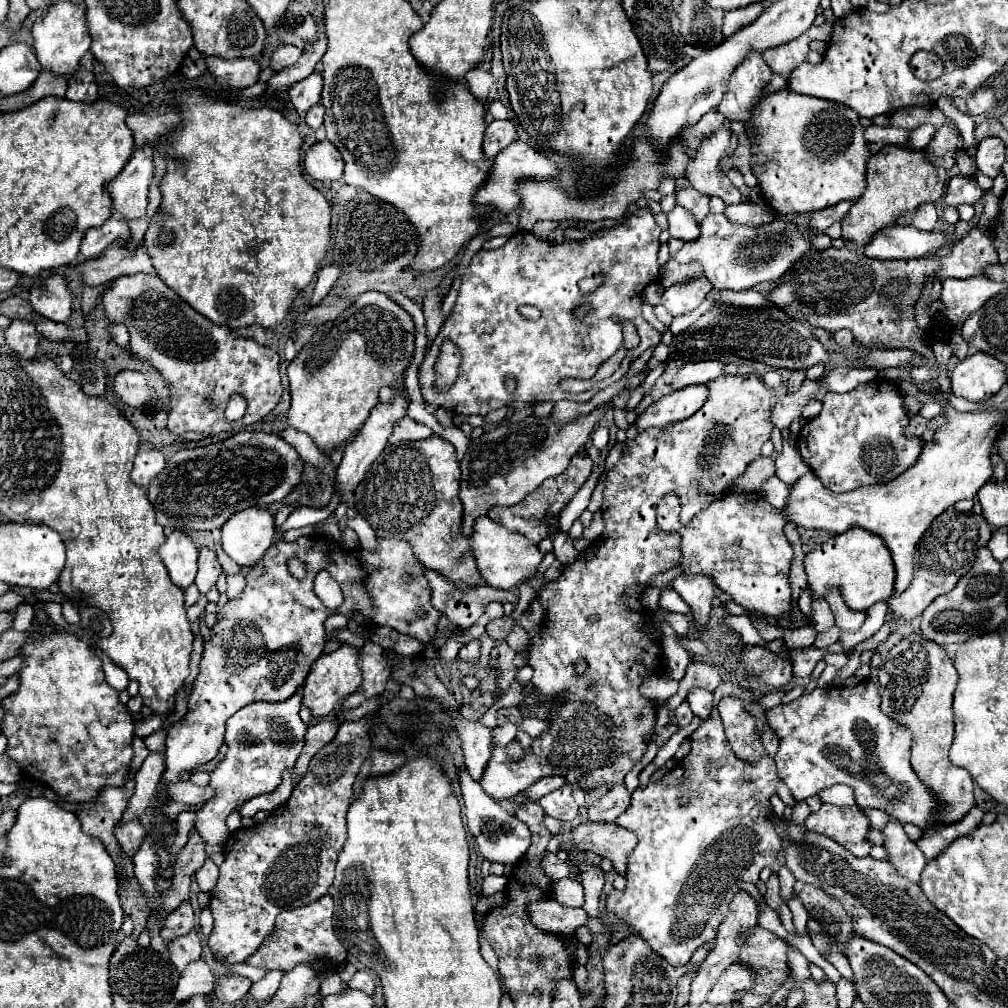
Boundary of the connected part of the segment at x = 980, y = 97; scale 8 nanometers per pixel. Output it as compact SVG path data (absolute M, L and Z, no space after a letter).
M979 89L967 99L967 113L969 115L987 115L995 105L995 91L993 89Z

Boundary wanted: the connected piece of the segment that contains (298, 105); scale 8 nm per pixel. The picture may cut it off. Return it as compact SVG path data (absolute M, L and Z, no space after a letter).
M311 73L307 79L295 83L289 89L289 99L299 113L305 113L309 107L321 101L321 89L323 89L321 73Z

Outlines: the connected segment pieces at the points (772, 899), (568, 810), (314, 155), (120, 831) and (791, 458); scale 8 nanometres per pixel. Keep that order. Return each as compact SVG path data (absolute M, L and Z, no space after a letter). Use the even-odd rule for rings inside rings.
M771 873L769 881L767 881L765 899L767 899L767 905L773 907L773 909L779 909L779 905L783 903L781 897L779 897L779 877L777 877L777 873Z
M565 783L563 787L555 789L553 793L539 799L545 815L559 819L559 821L573 821L577 817L577 803L573 801L571 787Z
M329 141L315 143L305 155L305 171L317 181L333 181L343 177L341 153Z
M127 821L127 823L121 823L115 827L115 837L119 841L119 845L123 847L123 851L133 857L139 843L143 841L143 835L145 835L145 829L141 825L141 821Z
M789 443L783 445L783 451L777 455L775 465L777 465L777 473L775 475L787 485L793 485L801 475L805 475L805 471L809 471L809 467L801 459L799 451L795 447L791 447Z

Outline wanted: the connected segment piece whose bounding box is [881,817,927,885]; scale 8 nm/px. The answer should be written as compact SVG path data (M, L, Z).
M891 817L881 833L885 835L883 847L887 851L887 863L891 863L901 877L919 885L921 871L927 865L927 859L925 855L921 855L919 847L905 835L903 823Z

